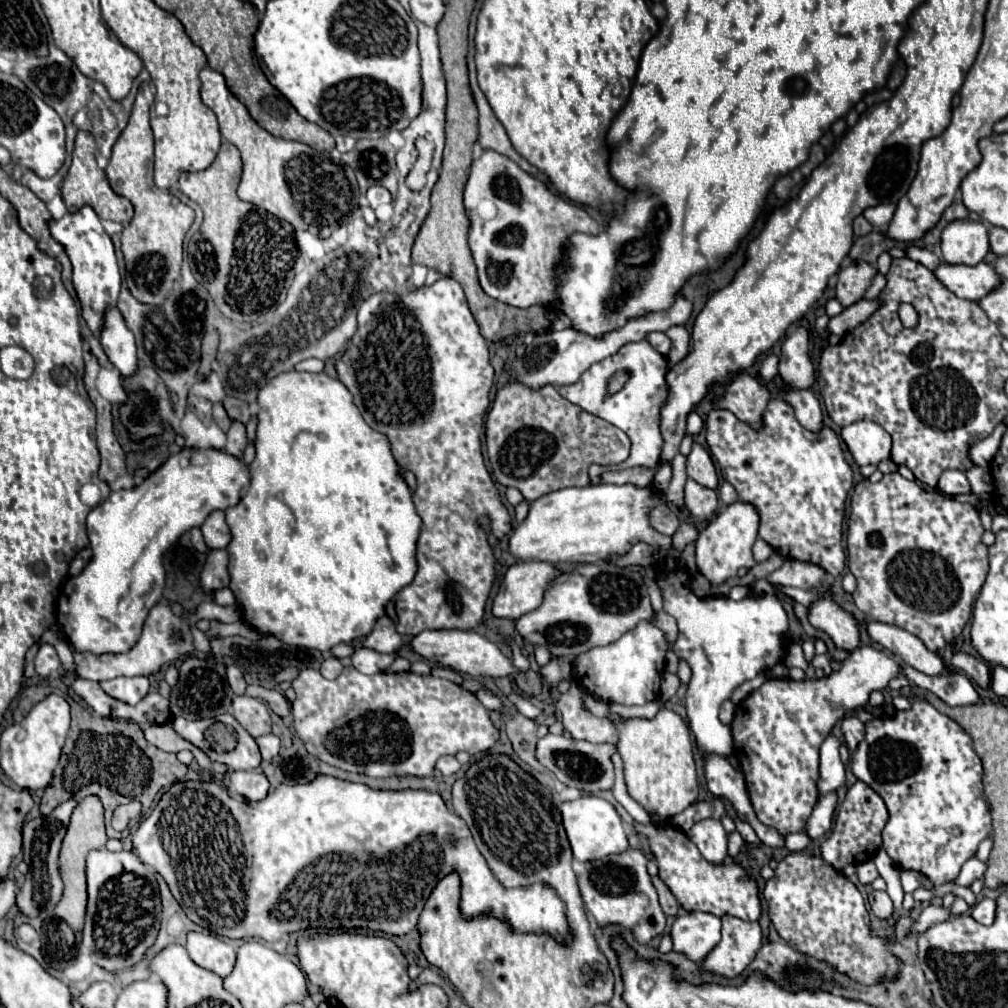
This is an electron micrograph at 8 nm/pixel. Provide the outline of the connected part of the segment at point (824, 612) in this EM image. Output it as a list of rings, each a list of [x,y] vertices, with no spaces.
[[[823,599],[809,607],[809,623],[825,631],[837,647],[853,651],[859,647],[859,625],[861,621],[831,599]]]

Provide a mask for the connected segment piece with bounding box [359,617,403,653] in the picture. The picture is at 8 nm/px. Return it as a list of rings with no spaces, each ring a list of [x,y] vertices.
[[[381,617],[375,623],[375,629],[371,631],[369,637],[365,637],[363,641],[359,641],[361,647],[371,647],[379,653],[395,653],[403,647],[403,641],[399,637],[399,633],[395,631],[395,625],[389,617]]]

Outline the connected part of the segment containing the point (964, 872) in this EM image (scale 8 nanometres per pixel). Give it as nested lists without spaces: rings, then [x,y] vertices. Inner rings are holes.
[[[971,857],[963,865],[963,869],[961,869],[959,877],[957,877],[957,883],[959,885],[971,885],[975,879],[983,879],[985,871],[987,871],[987,863],[985,861],[979,861],[977,857]]]

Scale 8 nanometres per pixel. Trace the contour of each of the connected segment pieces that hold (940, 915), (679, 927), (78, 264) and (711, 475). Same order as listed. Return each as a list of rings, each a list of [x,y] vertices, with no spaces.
[[[929,905],[917,919],[915,919],[915,925],[913,925],[913,931],[911,933],[923,933],[927,927],[931,927],[933,923],[939,923],[939,921],[947,921],[949,919],[949,909],[945,907],[935,907],[935,905]]]
[[[711,913],[679,915],[671,929],[673,949],[693,961],[703,961],[721,941],[721,919]]]
[[[85,205],[75,213],[67,213],[63,219],[51,219],[49,223],[51,237],[65,247],[65,253],[71,259],[73,265],[73,285],[81,303],[81,315],[87,321],[89,329],[99,335],[101,333],[101,317],[109,305],[117,303],[119,287],[121,287],[121,275],[117,267],[115,249],[111,243],[111,237],[105,233],[97,213]]]
[[[699,443],[693,445],[693,451],[687,457],[687,475],[707,489],[717,489],[719,485],[717,469],[711,461],[711,455]]]

